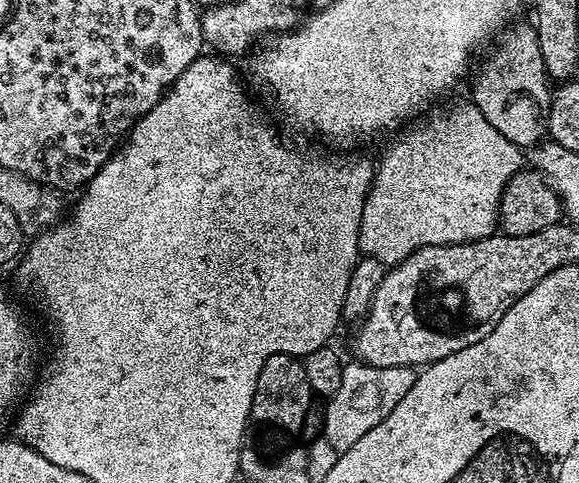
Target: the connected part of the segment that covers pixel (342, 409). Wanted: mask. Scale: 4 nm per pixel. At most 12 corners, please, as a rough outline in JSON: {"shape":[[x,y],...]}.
{"shape":[[348,360],[323,433],[349,451],[405,399],[409,365]]}

